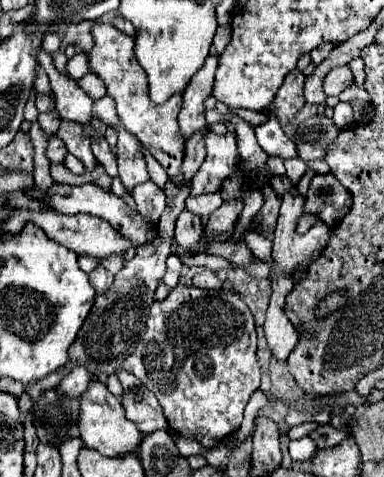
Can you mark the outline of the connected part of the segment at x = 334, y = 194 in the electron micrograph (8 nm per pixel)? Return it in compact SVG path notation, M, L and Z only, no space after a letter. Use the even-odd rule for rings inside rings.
M316 173L314 179L310 181L302 211L304 215L314 215L332 229L334 221L338 223L340 217L350 209L350 205L352 205L350 193L338 183L338 179L332 173L326 175Z

